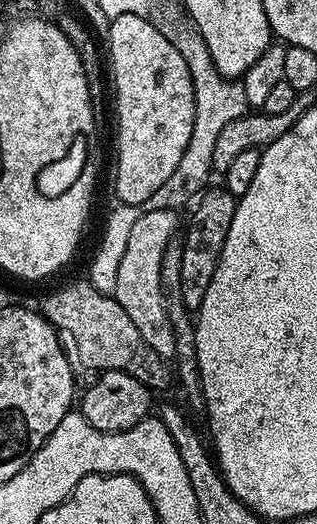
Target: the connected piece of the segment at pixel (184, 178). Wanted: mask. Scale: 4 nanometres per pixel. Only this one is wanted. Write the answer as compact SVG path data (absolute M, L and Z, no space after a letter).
M194 30L189 33L189 41L180 45L182 55L189 64L190 76L194 82L195 116L193 133L182 153L181 161L174 169L172 176L167 181L175 182L179 186L179 194L191 194L212 173L212 154L216 146L217 136L225 124L237 119L248 111L249 105L246 100L244 84L240 79L227 78L217 72L213 58L209 56L209 48Z

